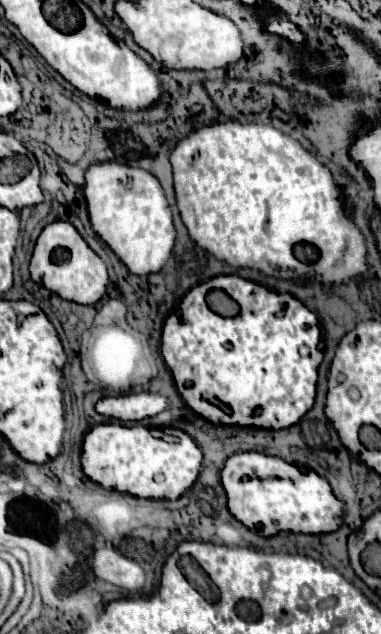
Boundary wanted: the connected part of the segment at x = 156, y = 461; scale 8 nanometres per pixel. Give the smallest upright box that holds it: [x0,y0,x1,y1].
[82,423,202,499]

